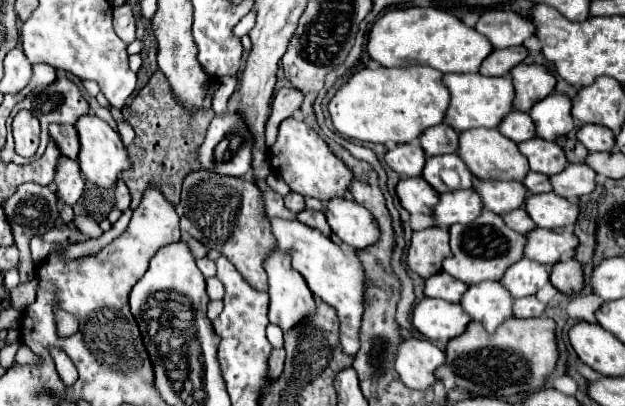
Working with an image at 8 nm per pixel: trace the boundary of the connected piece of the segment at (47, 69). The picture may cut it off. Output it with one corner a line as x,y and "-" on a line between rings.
34,63
34,65
32,65
32,79
30,79
28,87
22,89
22,91
28,95
30,89
34,89
34,87
38,87
38,85
48,85
48,83
54,81
54,79
56,79
56,69
54,69
54,67
46,65
46,63

